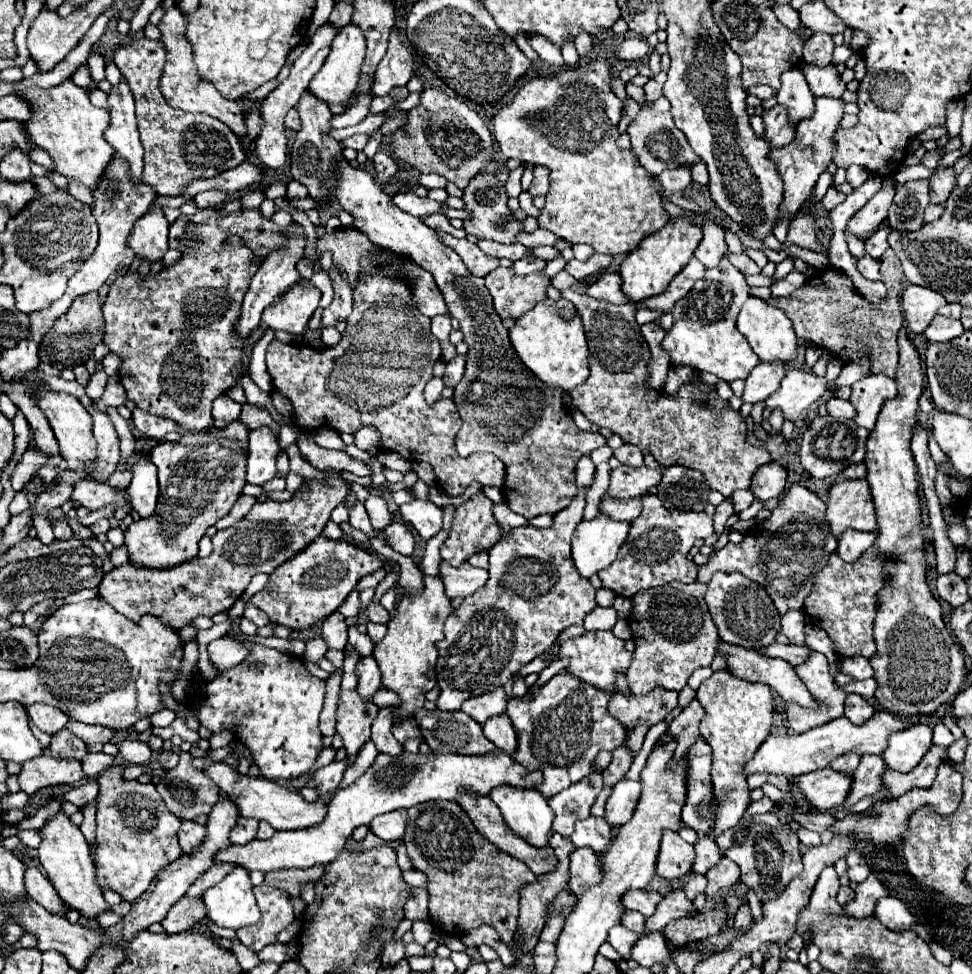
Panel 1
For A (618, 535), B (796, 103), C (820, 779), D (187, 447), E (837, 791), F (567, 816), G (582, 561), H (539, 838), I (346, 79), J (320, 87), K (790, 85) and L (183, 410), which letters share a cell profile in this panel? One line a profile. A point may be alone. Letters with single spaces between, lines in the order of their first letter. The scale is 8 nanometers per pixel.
A G
B K
C E
D
F
H
I J
L

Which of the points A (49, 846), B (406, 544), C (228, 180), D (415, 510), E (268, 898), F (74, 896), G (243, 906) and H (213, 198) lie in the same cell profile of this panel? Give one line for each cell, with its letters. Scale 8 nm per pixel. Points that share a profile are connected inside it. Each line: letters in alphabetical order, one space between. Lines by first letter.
A F
B
C
D
E
G
H

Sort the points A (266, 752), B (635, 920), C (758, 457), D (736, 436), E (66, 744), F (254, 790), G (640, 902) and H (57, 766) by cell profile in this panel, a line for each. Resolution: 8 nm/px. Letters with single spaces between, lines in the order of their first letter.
A
B
C D
E
F
G
H

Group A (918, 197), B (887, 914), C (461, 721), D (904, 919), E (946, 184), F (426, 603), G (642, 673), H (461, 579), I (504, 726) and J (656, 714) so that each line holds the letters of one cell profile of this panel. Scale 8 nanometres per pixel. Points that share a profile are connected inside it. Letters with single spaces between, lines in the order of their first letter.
A
B D
C
E
F
G
H
I
J

